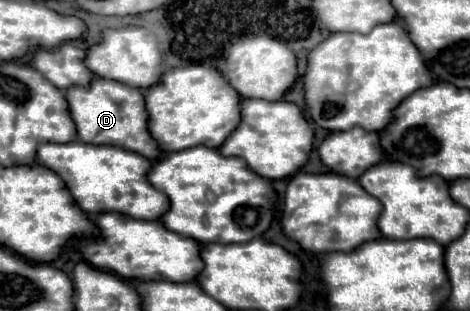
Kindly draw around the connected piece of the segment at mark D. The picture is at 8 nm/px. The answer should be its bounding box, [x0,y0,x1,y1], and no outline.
[66,77,162,161]

